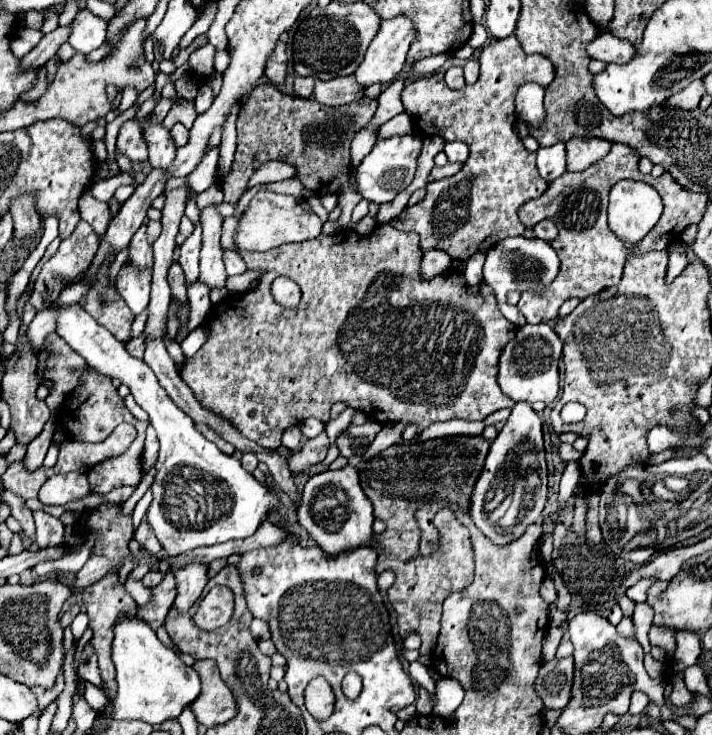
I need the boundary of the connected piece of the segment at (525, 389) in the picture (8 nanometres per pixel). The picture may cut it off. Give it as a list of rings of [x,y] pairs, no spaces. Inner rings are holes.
[[[523,325],[517,329],[517,335],[505,345],[499,361],[499,373],[497,383],[501,391],[511,397],[513,401],[543,401],[545,405],[553,403],[559,393],[559,377],[557,377],[557,365],[561,357],[561,339],[557,333],[547,325]]]

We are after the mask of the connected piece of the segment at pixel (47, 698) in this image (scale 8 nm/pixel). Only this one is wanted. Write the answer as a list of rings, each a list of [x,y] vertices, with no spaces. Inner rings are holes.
[[[63,668],[60,671],[60,679],[58,679],[58,689],[46,690],[42,687],[33,687],[32,691],[37,697],[39,703],[39,709],[44,709],[47,705],[53,702],[63,691],[65,686]]]

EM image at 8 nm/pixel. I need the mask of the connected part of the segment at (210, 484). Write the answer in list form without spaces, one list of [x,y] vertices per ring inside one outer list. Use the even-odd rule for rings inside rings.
[[[79,303],[59,305],[55,321],[57,335],[65,339],[65,343],[97,373],[123,381],[131,389],[135,401],[151,417],[151,425],[157,431],[161,449],[155,481],[151,485],[153,503],[147,511],[147,521],[169,557],[189,553],[201,545],[209,547],[229,539],[245,539],[257,531],[271,511],[281,507],[275,489],[259,483],[241,467],[237,457],[221,453],[215,443],[207,441],[195,429],[191,417],[185,415],[161,389],[155,373],[141,359],[131,357],[123,343],[119,343],[103,325],[85,313]]]

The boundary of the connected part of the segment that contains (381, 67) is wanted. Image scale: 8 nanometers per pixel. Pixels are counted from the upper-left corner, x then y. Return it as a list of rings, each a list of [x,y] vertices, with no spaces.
[[[393,17],[391,21],[383,21],[379,33],[375,35],[375,39],[371,41],[363,63],[355,69],[355,79],[361,87],[369,87],[373,83],[379,85],[389,85],[391,81],[397,79],[399,71],[403,69],[405,57],[407,57],[407,49],[411,45],[415,37],[415,27],[411,25],[411,21],[407,21],[407,17]]]

